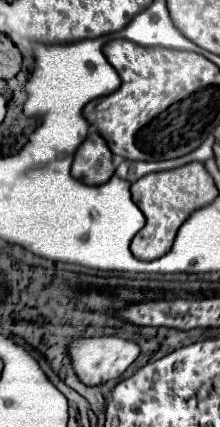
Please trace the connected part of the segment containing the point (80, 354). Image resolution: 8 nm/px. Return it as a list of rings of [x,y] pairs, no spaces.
[[[94,337],[70,343],[72,367],[86,385],[100,385],[120,377],[138,357],[140,347],[120,337]]]

